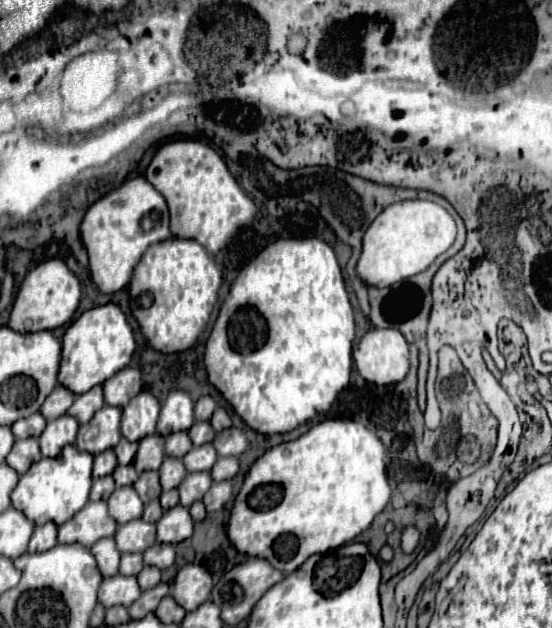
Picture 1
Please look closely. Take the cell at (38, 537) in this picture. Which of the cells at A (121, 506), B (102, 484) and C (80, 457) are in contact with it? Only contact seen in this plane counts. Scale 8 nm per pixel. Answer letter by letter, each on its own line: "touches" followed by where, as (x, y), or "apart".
A: apart
B: apart
C: touches (46, 522)

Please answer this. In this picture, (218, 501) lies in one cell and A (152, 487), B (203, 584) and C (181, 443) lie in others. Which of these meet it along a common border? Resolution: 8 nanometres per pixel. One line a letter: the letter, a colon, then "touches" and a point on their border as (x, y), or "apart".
A: apart
B: apart
C: apart

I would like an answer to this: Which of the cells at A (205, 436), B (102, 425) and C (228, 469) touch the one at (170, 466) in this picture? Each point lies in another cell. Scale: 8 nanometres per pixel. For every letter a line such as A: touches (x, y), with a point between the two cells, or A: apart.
A: apart
B: apart
C: apart

